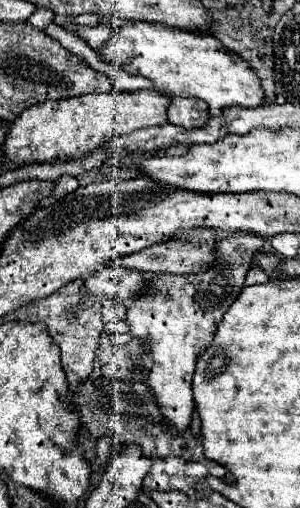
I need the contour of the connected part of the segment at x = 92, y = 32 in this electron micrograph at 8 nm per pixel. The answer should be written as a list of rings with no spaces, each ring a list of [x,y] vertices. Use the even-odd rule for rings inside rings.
[[[69,24],[65,28],[69,28],[71,32],[75,32],[79,38],[83,38],[95,52],[99,52],[107,44],[107,38],[111,38],[111,32],[113,32],[113,28],[109,28],[107,24],[97,24],[97,26]]]

